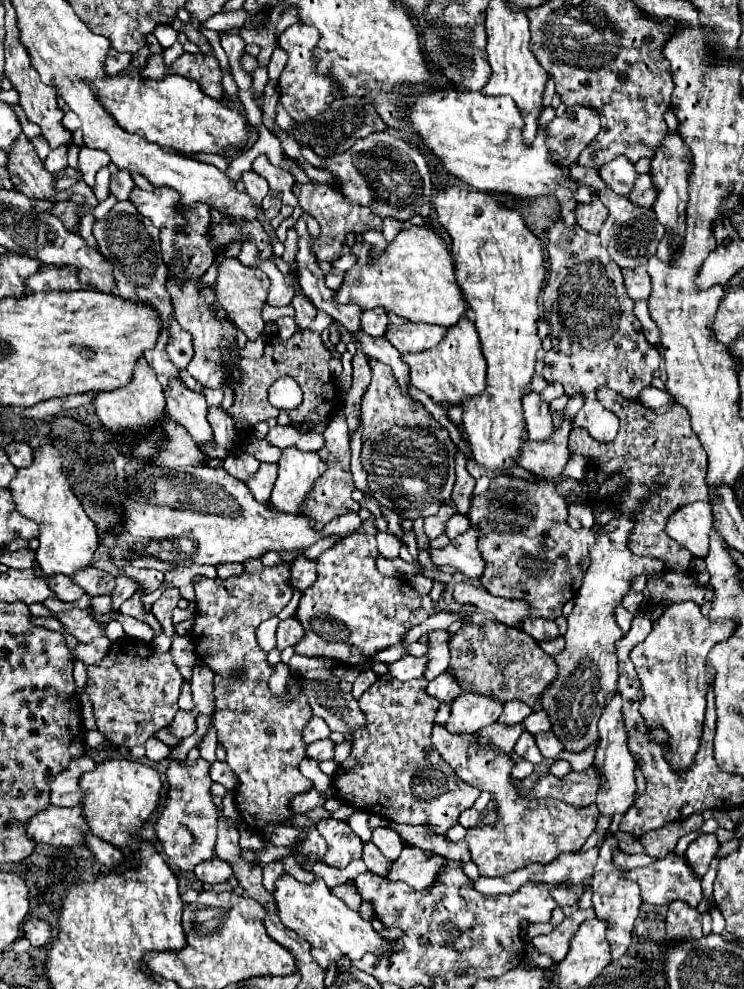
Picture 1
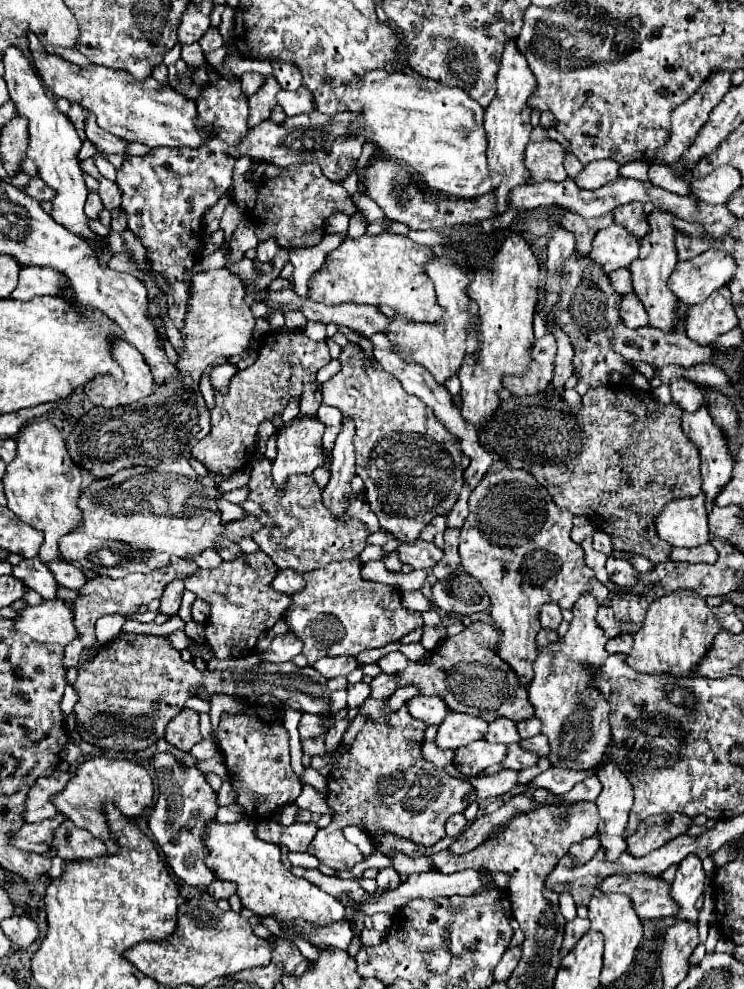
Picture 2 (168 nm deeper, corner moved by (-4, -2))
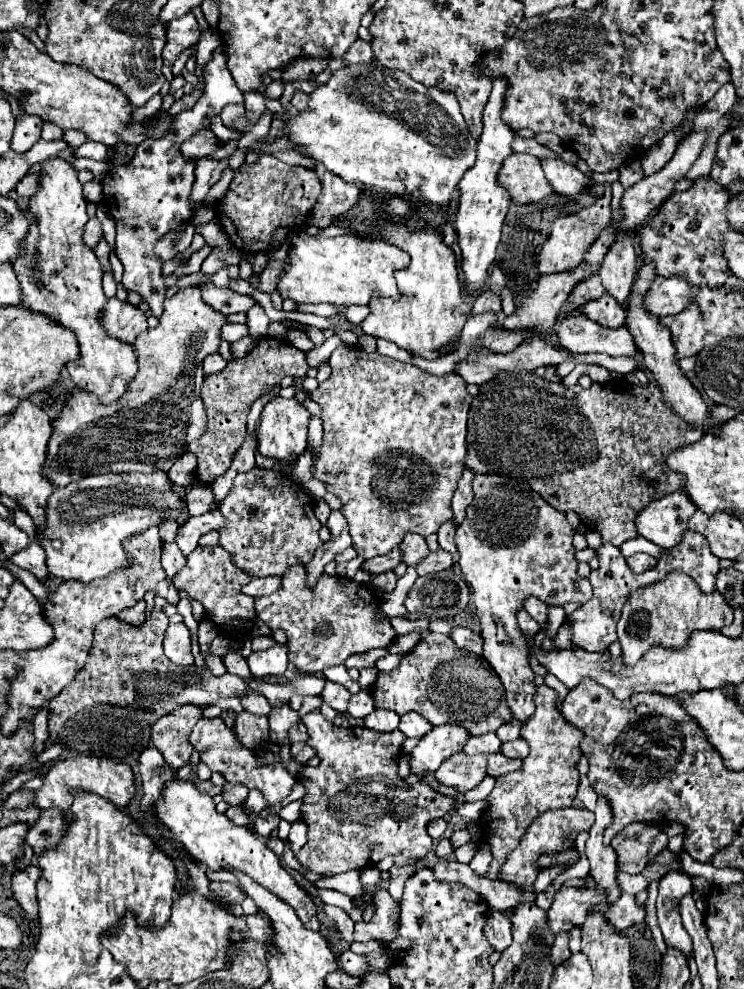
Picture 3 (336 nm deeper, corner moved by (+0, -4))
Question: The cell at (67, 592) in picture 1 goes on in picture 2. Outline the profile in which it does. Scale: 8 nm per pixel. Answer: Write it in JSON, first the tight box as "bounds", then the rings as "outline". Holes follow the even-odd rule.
{"bounds":[12,556,58,600],"outline":[[[38,556],[34,560],[22,560],[18,566],[14,566],[12,576],[24,586],[36,590],[44,600],[56,596],[58,584],[54,584],[54,576],[50,576],[50,570]]]}

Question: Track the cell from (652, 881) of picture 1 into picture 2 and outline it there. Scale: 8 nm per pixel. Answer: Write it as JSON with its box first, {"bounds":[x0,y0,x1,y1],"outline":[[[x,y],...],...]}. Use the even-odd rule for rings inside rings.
{"bounds":[602,874,676,920],"outline":[[[614,874],[602,880],[602,888],[628,894],[640,920],[666,918],[676,912],[676,904],[670,900],[670,884],[660,878],[642,874]]]}

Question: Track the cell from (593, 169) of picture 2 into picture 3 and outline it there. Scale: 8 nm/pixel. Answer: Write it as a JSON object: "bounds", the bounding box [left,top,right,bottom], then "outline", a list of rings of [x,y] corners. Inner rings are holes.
{"bounds":[542,158,594,196],"outline":[[[560,158],[558,160],[542,160],[542,166],[544,166],[544,174],[556,194],[574,196],[574,194],[580,194],[590,184],[594,184],[594,180],[588,174],[580,172],[574,164],[568,164]]]}

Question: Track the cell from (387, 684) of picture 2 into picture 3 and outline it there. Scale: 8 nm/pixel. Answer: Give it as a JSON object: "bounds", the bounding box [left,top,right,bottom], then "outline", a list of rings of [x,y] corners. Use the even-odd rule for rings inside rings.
{"bounds":[348,690,374,718],"outline":[[[360,690],[358,694],[352,696],[350,700],[350,706],[348,706],[348,712],[354,716],[354,718],[364,718],[368,716],[370,712],[374,712],[374,700],[372,700],[372,690]]]}

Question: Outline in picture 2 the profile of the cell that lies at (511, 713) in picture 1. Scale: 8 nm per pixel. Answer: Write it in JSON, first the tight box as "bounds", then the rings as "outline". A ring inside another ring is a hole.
{"bounds":[484,718,520,744],"outline":[[[498,718],[488,726],[484,740],[486,742],[498,742],[498,744],[512,744],[512,742],[518,742],[520,736],[518,736],[518,730],[514,728],[512,720]]]}

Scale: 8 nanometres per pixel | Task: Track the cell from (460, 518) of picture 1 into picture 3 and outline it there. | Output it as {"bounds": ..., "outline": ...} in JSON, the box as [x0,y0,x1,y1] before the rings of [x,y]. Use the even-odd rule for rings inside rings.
{"bounds":[416,550,454,576],"outline":[[[438,550],[438,552],[430,554],[426,560],[422,560],[416,566],[416,570],[418,570],[418,576],[426,576],[426,574],[448,570],[448,568],[452,568],[452,564],[454,564],[454,556],[446,550]]]}

